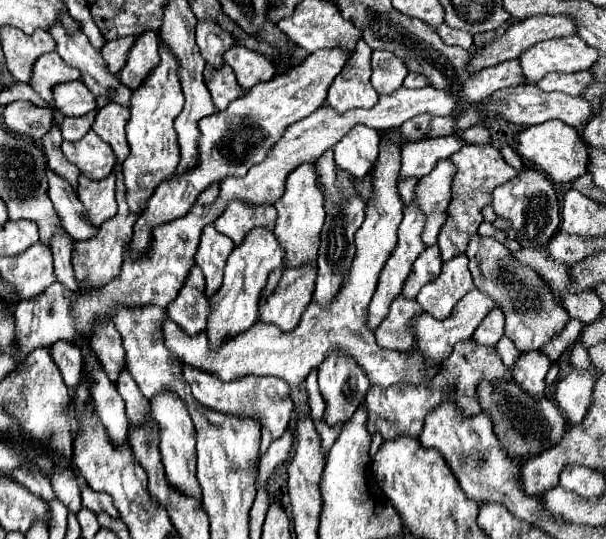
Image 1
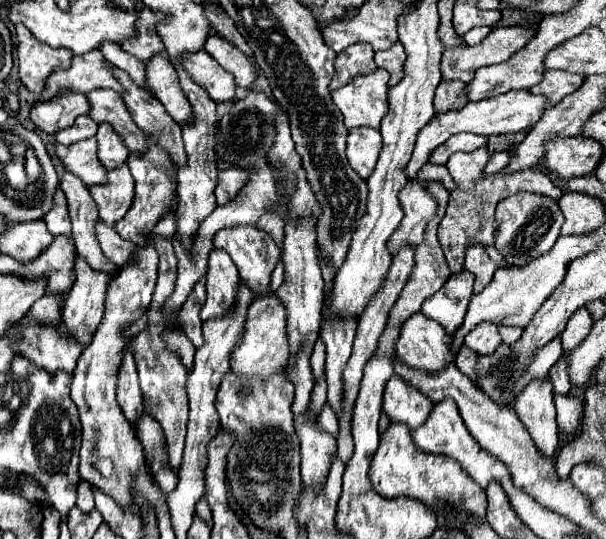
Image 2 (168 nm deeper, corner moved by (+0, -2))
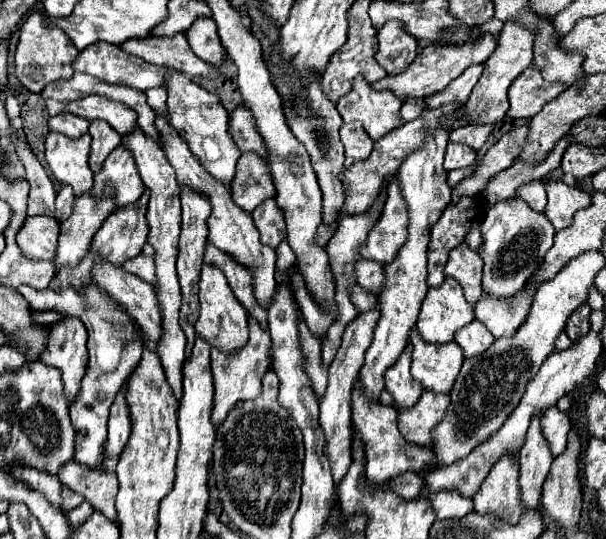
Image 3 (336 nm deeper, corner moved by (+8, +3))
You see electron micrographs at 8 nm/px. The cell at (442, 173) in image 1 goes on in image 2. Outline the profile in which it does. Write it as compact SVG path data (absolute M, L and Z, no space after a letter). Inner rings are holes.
M407 182L407 186L401 190L401 206L403 206L403 220L399 228L395 230L393 238L389 238L389 250L391 254L397 254L397 250L407 242L413 246L419 246L423 240L423 230L433 220L437 212L437 200L433 194L419 186L417 182Z

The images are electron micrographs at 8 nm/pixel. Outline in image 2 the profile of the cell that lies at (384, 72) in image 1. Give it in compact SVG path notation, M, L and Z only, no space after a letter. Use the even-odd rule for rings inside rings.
M397 42L393 44L393 48L387 48L383 52L375 52L375 64L383 70L389 72L389 86L397 84L401 80L401 74L403 74L403 62L405 62L405 50L403 46Z

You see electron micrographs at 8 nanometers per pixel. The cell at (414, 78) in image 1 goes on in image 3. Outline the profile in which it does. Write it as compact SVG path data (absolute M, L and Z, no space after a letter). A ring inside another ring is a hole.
M483 63L465 69L465 73L459 75L453 83L449 83L445 87L445 91L439 91L437 95L427 97L425 103L429 103L429 107L439 107L439 105L445 105L445 103L465 103L471 95L471 89L477 83L477 79L481 77L483 69L485 69Z

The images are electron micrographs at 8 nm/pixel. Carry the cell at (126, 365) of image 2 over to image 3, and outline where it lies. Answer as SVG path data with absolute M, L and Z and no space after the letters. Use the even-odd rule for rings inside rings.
M123 389L117 393L113 405L111 405L111 413L109 413L109 435L105 441L105 461L119 457L119 453L123 451L129 433L131 433L131 421L129 421L129 407L123 395Z

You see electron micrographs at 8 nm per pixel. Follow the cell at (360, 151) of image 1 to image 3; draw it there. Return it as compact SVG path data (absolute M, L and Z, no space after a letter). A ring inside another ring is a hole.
M357 121L341 125L341 141L345 145L345 167L351 167L355 161L367 159L373 149L373 141L369 139L369 135L365 135L365 129Z

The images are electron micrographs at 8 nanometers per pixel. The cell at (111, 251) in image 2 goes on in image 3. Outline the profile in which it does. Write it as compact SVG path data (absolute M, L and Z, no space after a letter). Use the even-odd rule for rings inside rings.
M145 243L143 251L135 259L125 261L123 269L153 285L153 279L155 279L155 275L153 275L153 247L149 247L149 243Z

